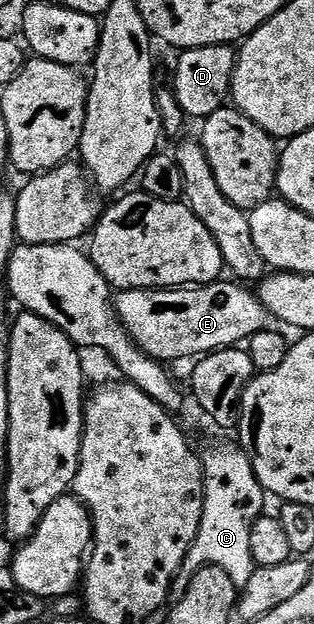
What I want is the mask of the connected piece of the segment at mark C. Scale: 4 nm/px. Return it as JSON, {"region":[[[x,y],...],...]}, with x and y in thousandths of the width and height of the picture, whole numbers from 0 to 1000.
{"region":[[[764,713],[678,715],[656,728],[637,729],[640,747],[653,752],[659,790],[653,795],[653,827],[627,870],[605,881],[583,912],[551,928],[545,947],[554,960],[580,958],[596,949],[602,931],[650,907],[694,907],[736,923],[755,941],[774,941],[818,913],[818,899],[799,891],[799,846],[834,829],[850,800],[850,787],[825,776],[812,750]]]}

